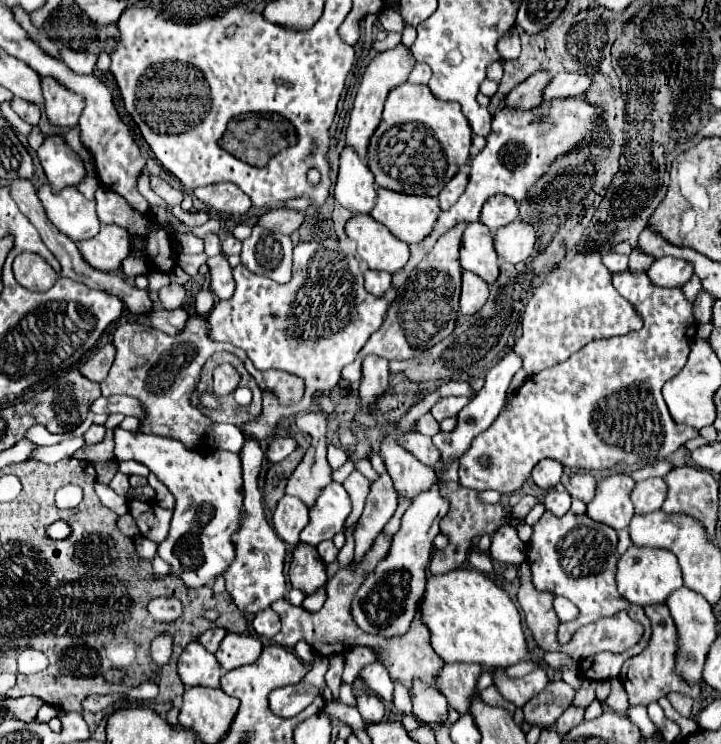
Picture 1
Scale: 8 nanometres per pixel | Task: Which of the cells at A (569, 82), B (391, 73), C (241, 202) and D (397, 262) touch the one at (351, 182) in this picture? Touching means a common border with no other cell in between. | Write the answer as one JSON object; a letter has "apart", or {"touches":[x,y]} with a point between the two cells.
{"A":"apart","B":{"touches":[355,151]},"C":"apart","D":{"touches":[360,212]}}

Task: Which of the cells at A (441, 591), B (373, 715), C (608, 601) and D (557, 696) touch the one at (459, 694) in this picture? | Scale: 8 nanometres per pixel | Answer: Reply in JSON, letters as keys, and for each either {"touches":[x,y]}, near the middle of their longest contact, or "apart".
{"A":{"touches":[466,663]},"B":"apart","C":"apart","D":"apart"}

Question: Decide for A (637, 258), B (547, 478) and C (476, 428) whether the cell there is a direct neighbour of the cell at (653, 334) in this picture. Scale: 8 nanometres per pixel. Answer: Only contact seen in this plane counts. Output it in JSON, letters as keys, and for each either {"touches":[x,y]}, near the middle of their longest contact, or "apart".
{"A":{"touches":[637,270]},"B":{"touches":[542,460]},"C":{"touches":[484,430]}}

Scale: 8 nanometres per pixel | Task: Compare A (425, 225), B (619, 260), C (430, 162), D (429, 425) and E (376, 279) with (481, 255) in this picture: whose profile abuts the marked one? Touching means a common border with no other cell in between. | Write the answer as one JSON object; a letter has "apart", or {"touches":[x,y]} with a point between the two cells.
{"A":"apart","B":"apart","C":"apart","D":"apart","E":"apart"}

